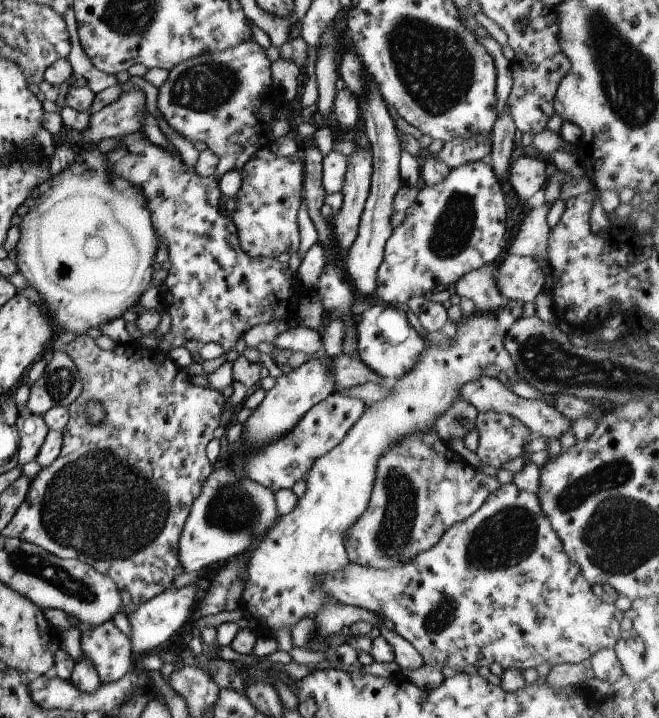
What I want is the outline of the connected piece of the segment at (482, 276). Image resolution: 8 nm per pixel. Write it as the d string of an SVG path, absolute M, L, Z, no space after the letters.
M498 261L489 265L471 270L463 274L454 284L454 293L459 297L465 297L473 303L475 311L495 314L504 309L508 301L497 289L494 272L497 270Z

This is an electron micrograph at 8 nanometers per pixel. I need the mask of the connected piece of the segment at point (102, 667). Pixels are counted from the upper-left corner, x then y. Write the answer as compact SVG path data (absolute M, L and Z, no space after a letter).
M112 620L94 626L90 630L81 632L80 646L82 654L91 662L95 668L100 683L111 683L117 681L131 668L130 641L113 624Z

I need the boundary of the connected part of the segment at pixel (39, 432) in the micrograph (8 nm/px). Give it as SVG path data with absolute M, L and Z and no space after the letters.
M25 406L18 412L14 426L18 433L16 451L18 465L35 461L48 432L42 416L30 414Z

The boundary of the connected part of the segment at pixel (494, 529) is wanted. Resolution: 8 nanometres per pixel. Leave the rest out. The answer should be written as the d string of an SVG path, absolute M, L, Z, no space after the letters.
M512 482L500 485L497 490L491 492L490 496L487 496L485 503L472 516L447 528L447 531L443 532L439 541L432 548L413 556L413 559L407 563L387 569L361 567L354 563L348 563L344 565L344 568L332 571L330 575L321 575L318 578L318 588L322 589L326 596L340 604L358 607L371 611L384 619L389 619L395 627L395 633L413 646L413 649L421 656L423 664L438 669L450 668L455 671L458 668L459 670L464 669L466 666L473 666L476 670L480 667L489 668L494 662L500 664L503 670L515 668L520 672L525 671L525 668L535 669L544 662L547 662L550 667L564 662L585 664L596 651L603 648L613 649L620 636L619 624L623 619L622 610L617 609L613 603L606 604L600 597L595 596L591 592L591 584L582 576L580 567L575 562L569 561L559 538L541 511L536 496L518 490Z

